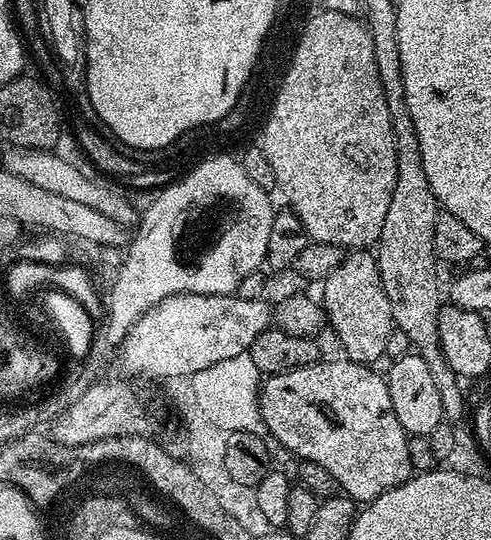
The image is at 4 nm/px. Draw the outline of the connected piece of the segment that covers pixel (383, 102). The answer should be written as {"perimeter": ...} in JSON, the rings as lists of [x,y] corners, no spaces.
{"perimeter":[[[321,16],[321,19],[309,25],[308,32],[301,42],[301,49],[297,52],[296,63],[286,69],[280,80],[280,87],[275,98],[275,110],[272,120],[265,132],[259,136],[263,142],[265,160],[273,171],[273,180],[281,187],[288,207],[303,222],[310,241],[314,244],[327,242],[346,250],[365,250],[376,245],[379,234],[383,230],[383,221],[387,219],[387,209],[391,206],[391,194],[395,194],[395,134],[391,130],[391,110],[387,110],[387,98],[383,94],[383,86],[379,82],[379,70],[375,66],[375,46],[371,42],[371,34],[364,23],[354,24],[343,16]]]}

